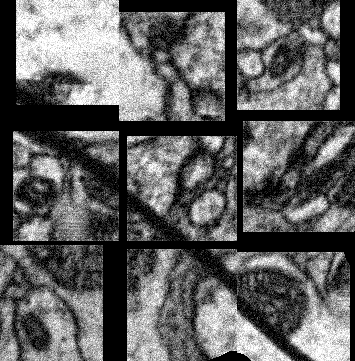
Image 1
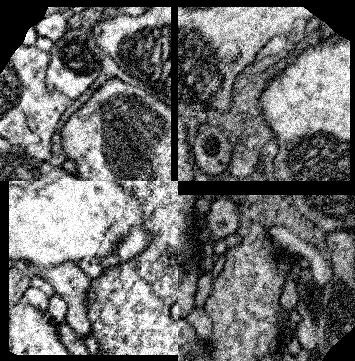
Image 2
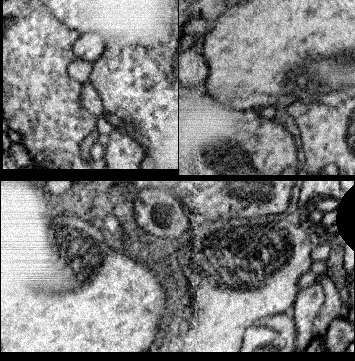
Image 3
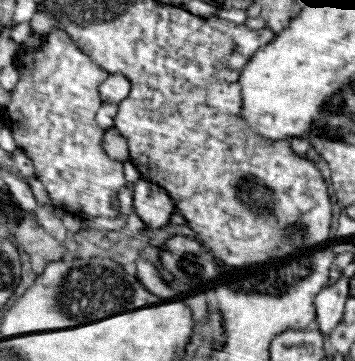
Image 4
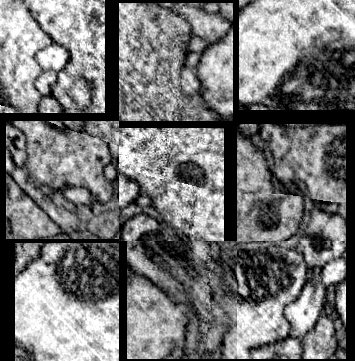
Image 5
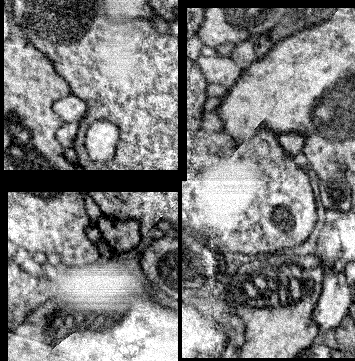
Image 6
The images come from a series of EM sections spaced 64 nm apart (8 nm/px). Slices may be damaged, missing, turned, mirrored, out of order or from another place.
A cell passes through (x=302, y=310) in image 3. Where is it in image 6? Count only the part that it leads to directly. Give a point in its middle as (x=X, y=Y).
(x=337, y=295)

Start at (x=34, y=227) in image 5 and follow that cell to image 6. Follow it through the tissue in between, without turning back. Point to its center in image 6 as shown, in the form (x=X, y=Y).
(x=20, y=293)

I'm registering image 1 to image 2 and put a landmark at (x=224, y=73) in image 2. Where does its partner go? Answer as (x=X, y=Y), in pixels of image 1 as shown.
(x=144, y=275)

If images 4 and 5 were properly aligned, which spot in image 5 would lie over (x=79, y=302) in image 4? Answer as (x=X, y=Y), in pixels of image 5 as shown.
(x=69, y=285)

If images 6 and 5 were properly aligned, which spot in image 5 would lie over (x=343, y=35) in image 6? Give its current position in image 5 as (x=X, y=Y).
(x=323, y=7)

